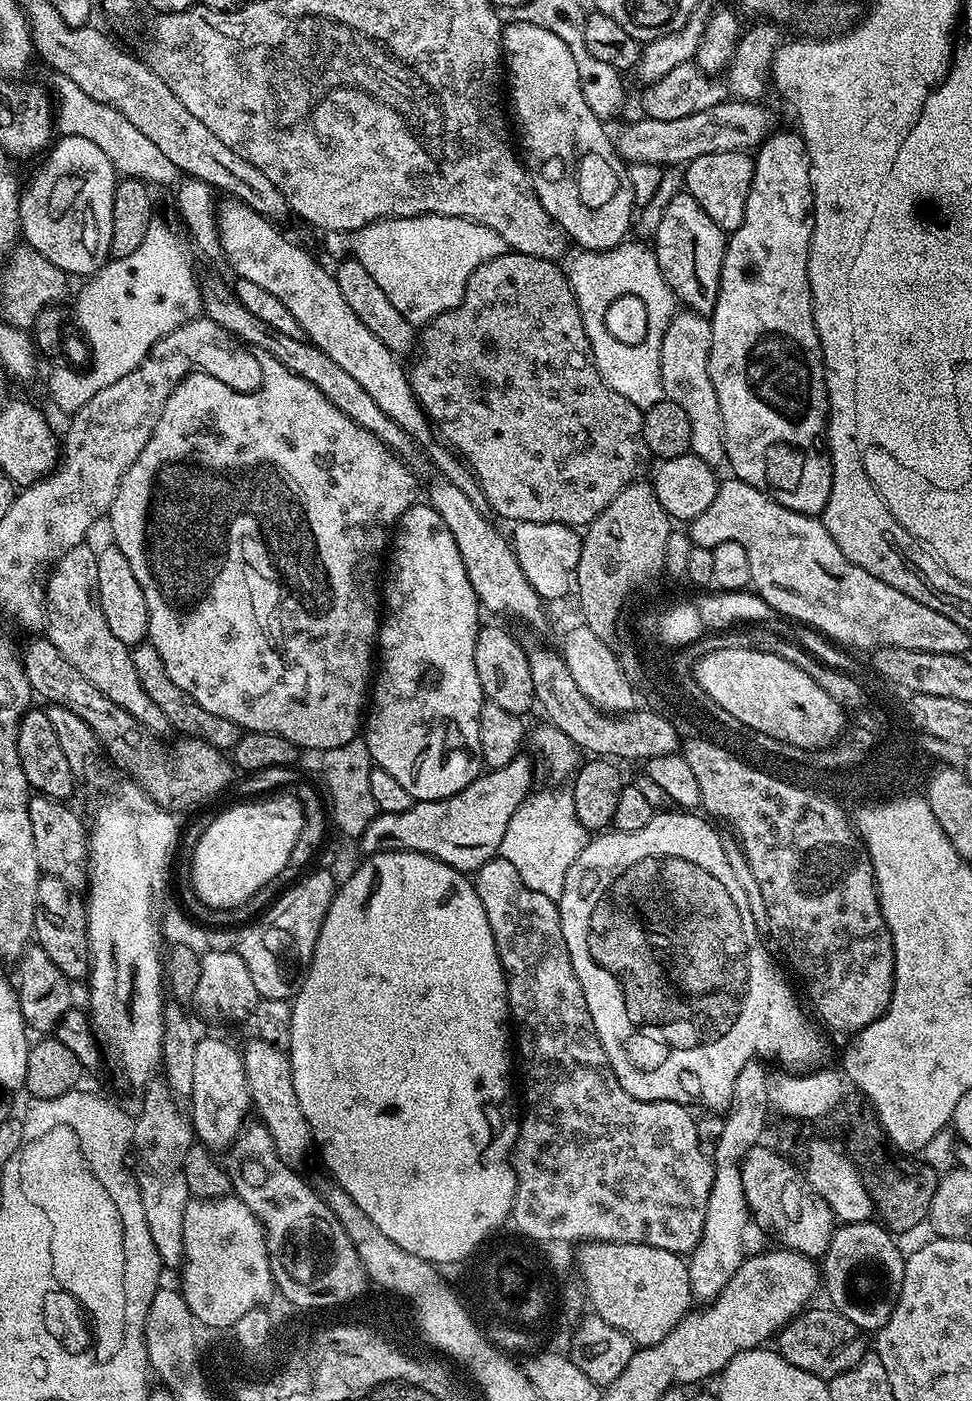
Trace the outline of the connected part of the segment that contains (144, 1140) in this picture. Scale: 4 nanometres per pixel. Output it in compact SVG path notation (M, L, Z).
M150 1080L143 1092L140 1112L135 1115L132 1125L130 1168L139 1187L146 1224L161 1263L167 1269L179 1269L184 1258L183 1218L190 1199L184 1164L185 1156L194 1144L194 1133L189 1119L176 1106L176 1098L164 1081Z

